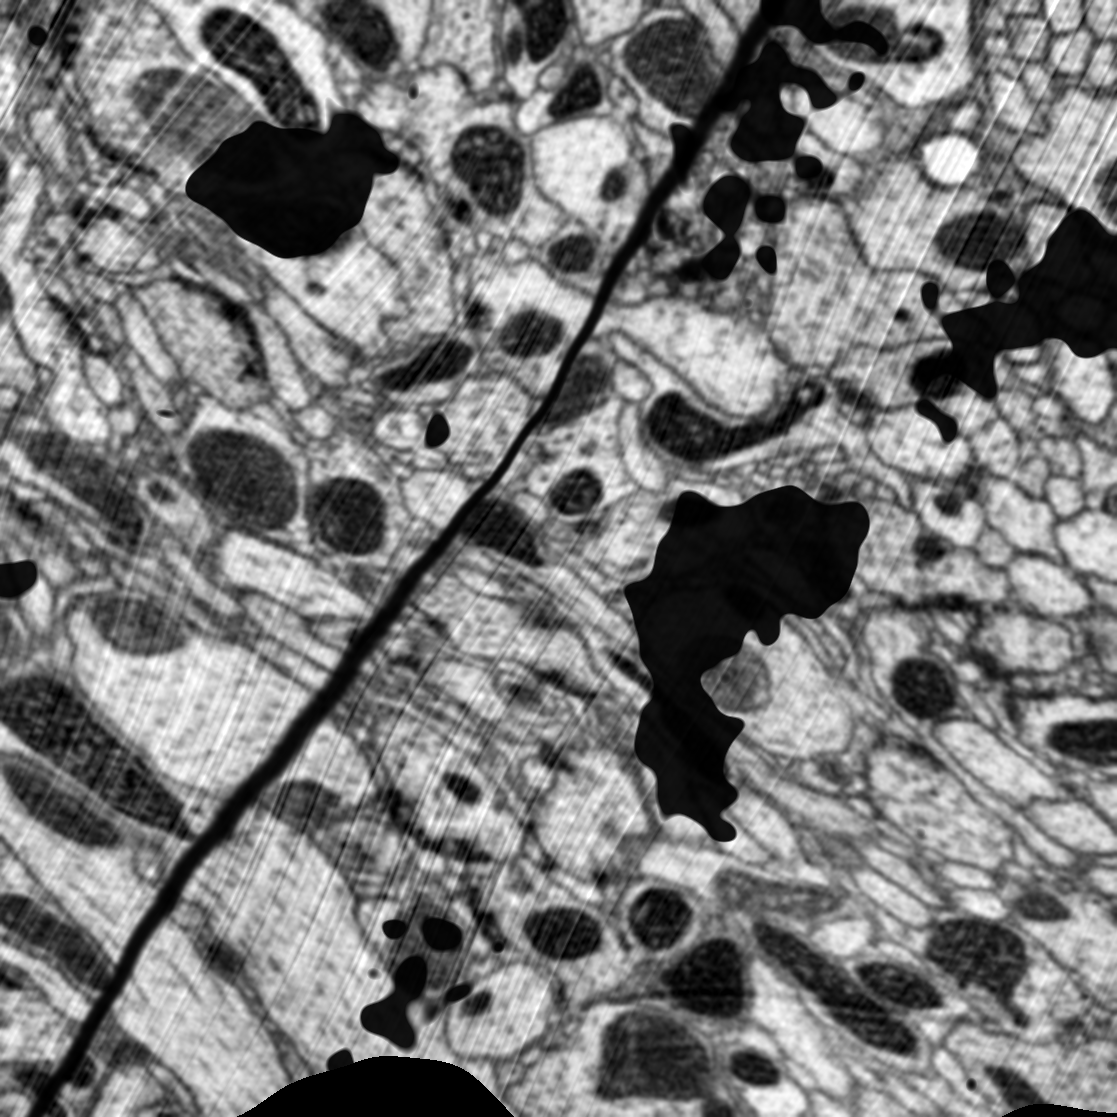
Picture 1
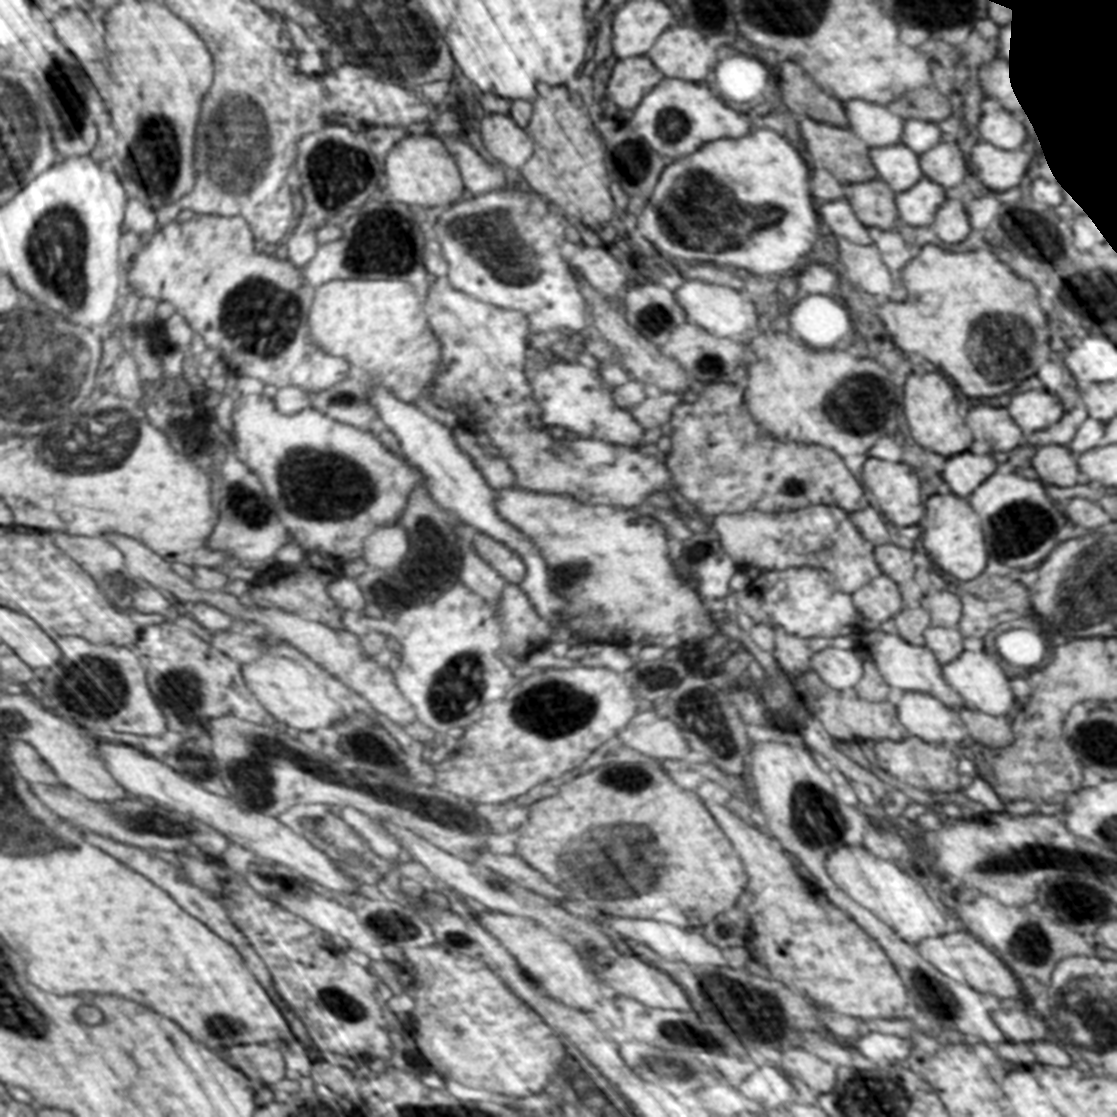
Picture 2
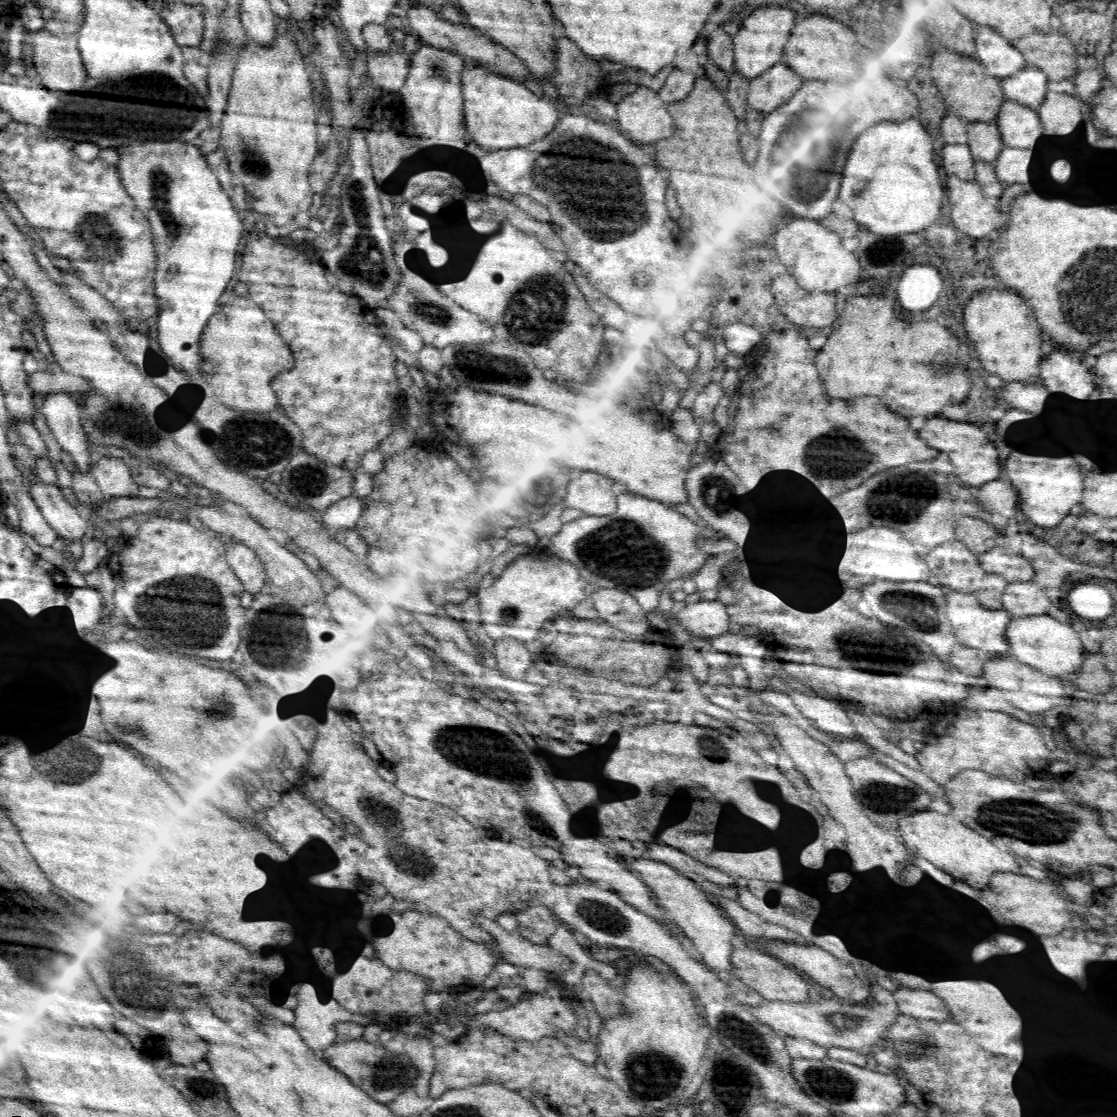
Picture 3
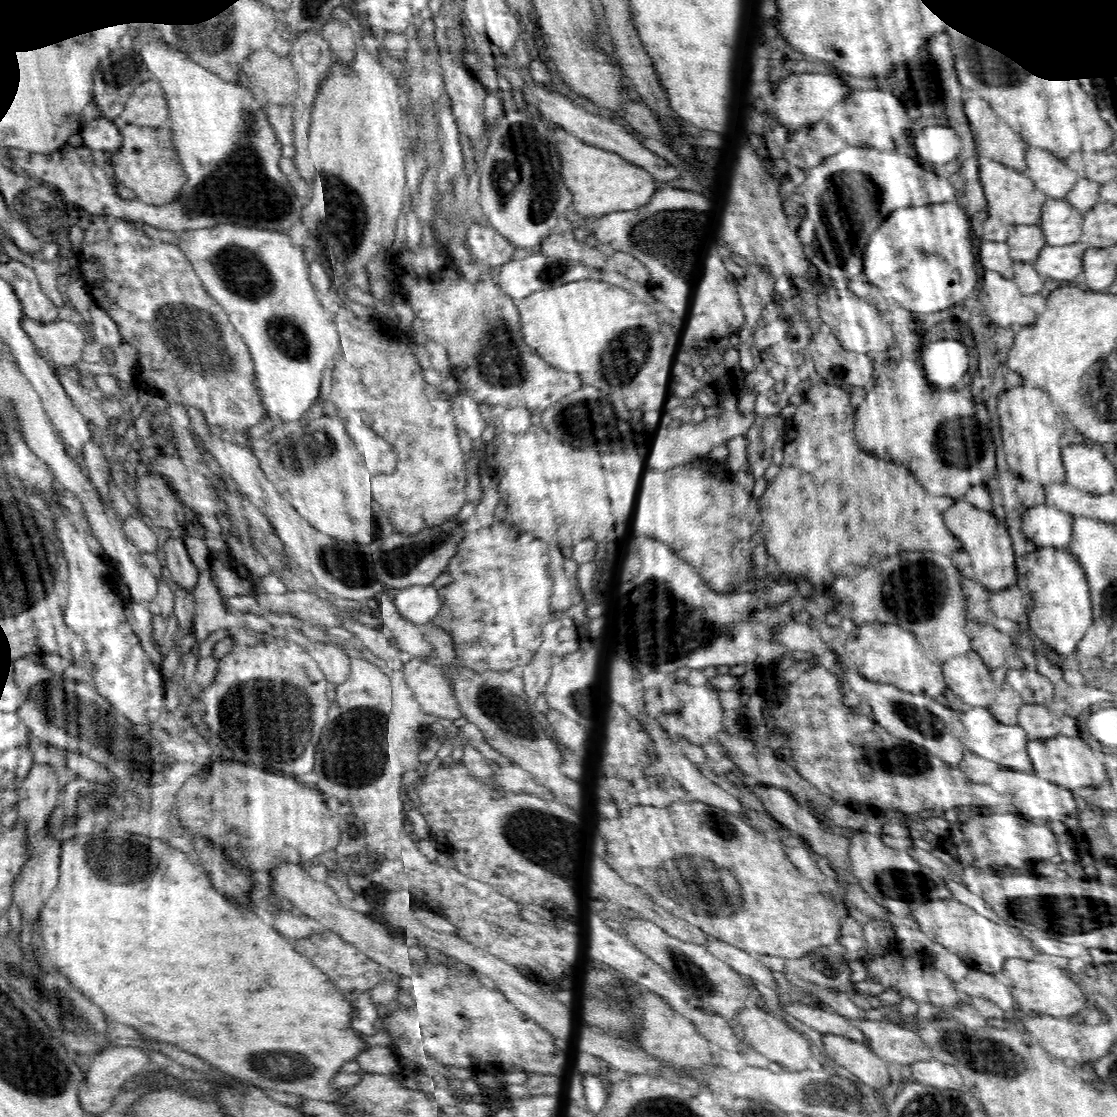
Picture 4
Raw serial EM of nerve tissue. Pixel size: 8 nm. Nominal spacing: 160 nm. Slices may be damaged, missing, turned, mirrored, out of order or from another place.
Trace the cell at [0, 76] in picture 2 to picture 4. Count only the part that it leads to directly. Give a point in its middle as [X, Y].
[147, 164]

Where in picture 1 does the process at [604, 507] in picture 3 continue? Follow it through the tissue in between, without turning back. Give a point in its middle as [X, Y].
[629, 385]

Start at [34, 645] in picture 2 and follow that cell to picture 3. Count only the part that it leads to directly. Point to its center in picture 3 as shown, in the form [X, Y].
[62, 414]

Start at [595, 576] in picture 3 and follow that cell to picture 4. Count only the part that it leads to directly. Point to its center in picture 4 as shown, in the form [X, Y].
[661, 618]

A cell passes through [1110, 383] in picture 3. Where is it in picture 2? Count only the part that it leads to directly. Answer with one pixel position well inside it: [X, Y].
[1033, 412]

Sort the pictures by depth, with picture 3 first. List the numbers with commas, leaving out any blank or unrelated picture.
3, 4, 1, 2

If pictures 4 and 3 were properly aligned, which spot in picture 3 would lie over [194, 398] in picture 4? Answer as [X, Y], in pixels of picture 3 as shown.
[106, 302]

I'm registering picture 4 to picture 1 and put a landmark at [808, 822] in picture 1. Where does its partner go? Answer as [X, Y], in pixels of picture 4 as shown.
[801, 1011]

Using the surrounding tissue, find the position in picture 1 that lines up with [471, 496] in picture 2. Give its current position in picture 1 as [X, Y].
[622, 315]

